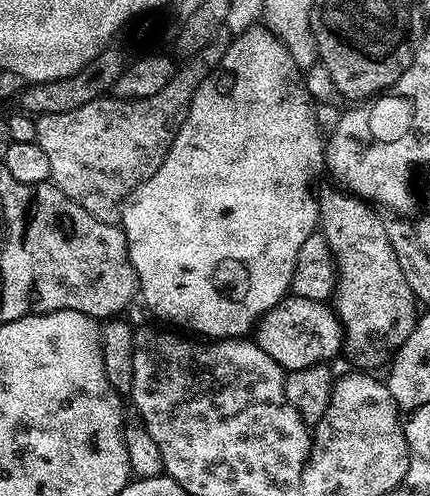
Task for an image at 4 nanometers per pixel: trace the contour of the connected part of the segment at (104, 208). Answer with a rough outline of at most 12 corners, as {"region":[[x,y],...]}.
{"region":[[210,41],[148,99],[107,95],[41,114],[52,184],[118,225],[156,175],[196,87]]}

